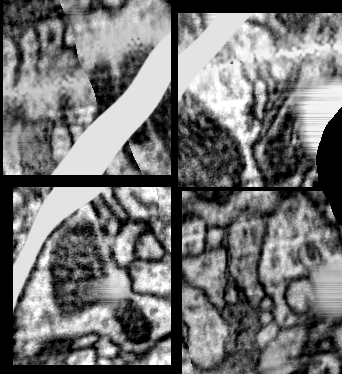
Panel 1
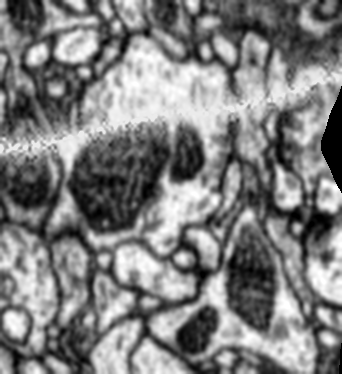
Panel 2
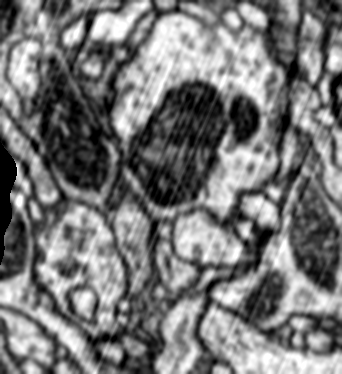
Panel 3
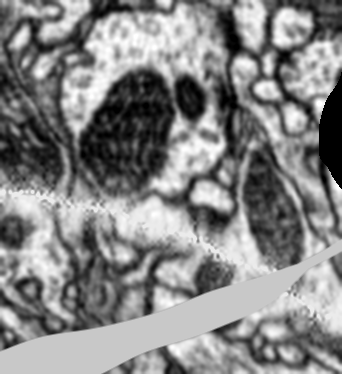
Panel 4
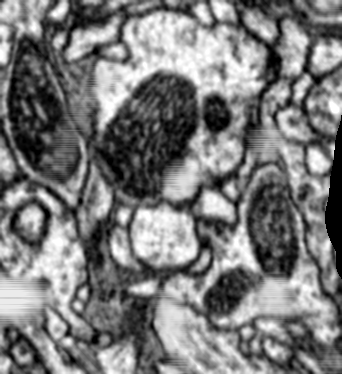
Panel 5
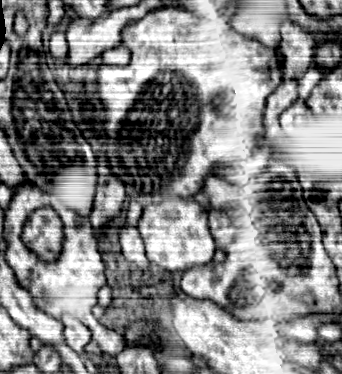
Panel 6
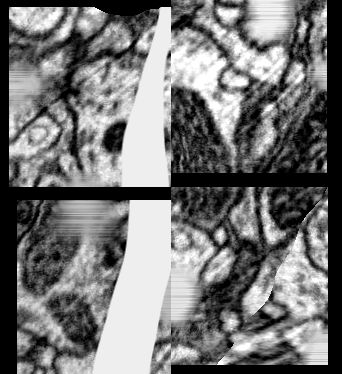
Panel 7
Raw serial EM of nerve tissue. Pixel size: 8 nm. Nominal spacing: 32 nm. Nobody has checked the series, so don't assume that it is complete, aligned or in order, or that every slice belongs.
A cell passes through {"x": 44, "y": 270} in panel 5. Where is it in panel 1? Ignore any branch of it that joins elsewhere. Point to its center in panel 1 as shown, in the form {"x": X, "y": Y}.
{"x": 298, "y": 240}

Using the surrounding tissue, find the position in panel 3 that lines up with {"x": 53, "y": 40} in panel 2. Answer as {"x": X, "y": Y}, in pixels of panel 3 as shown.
{"x": 83, "y": 22}

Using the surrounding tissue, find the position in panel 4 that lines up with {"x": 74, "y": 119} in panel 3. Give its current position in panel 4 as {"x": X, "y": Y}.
{"x": 21, "y": 121}

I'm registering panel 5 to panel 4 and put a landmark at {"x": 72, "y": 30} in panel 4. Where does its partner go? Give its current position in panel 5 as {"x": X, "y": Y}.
{"x": 109, "y": 17}

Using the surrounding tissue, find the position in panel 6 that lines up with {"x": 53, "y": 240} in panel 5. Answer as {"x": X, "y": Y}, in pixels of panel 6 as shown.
{"x": 67, "y": 247}

